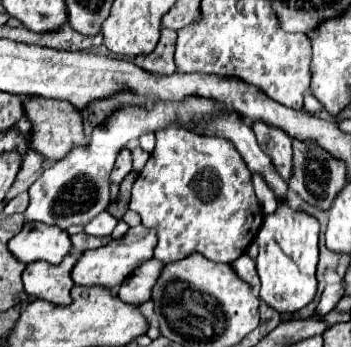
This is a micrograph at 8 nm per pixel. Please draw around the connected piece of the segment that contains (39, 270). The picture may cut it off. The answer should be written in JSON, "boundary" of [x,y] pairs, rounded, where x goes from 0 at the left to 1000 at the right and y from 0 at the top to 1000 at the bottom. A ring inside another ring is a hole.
{"boundary":[[[188,735],[171,764],[142,764],[131,752],[97,752],[74,764],[74,781],[63,793],[68,839],[103,862],[148,867],[160,879],[199,879],[199,833],[211,827],[199,781],[211,764],[211,735]]]}

